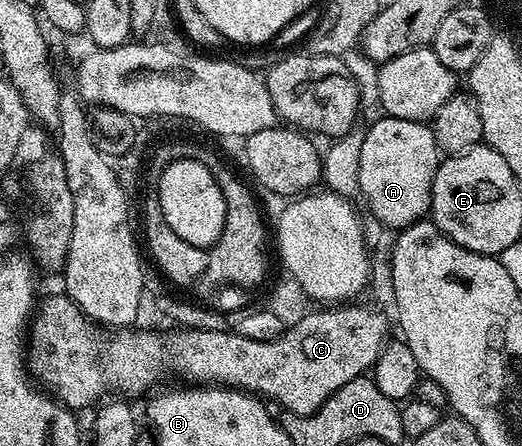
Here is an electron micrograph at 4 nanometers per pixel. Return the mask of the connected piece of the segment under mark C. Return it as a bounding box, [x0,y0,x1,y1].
[24,293,388,415]

